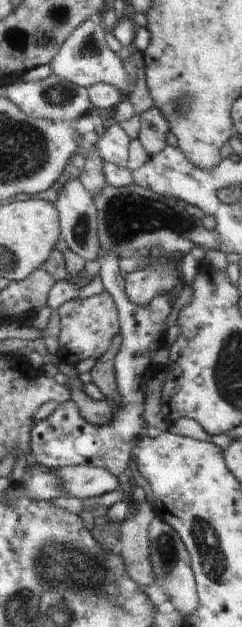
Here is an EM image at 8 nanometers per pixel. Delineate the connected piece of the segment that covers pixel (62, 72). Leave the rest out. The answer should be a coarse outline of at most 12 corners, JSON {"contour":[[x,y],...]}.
{"contour":[[84,21],[50,62],[85,89],[108,83],[128,96],[134,85],[106,43],[106,28]]}

